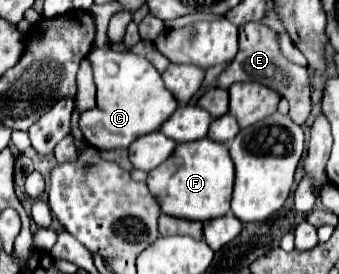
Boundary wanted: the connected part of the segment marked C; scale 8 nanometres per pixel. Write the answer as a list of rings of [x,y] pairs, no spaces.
[[[108,43],[90,53],[90,63],[98,89],[96,107],[82,111],[78,123],[84,141],[90,147],[102,151],[128,147],[134,139],[158,131],[162,123],[176,111],[178,101],[164,87],[160,73],[154,69],[154,65],[148,59],[132,53],[130,49],[116,51]]]

